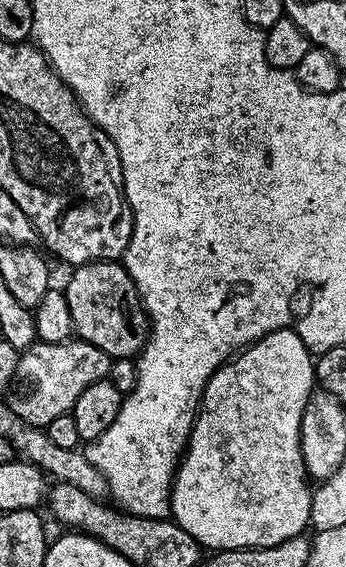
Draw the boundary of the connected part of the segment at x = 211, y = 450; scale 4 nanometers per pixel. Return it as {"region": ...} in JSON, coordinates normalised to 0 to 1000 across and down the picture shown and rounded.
{"region":[[[806,580],[789,587],[772,587],[757,598],[746,598],[731,608],[714,610],[702,619],[647,638],[630,654],[595,675],[590,695],[578,700],[578,720],[566,730],[566,744],[555,748],[555,764],[543,771],[543,790],[535,792],[520,820],[509,827],[509,838],[497,845],[497,866],[491,871],[491,905],[512,926],[546,938],[572,961],[601,972],[642,968],[697,968],[699,965],[792,965],[841,947],[864,947],[896,926],[896,887],[902,885],[902,862],[890,825],[879,822],[873,810],[873,788],[867,787],[867,755],[873,753],[873,725],[884,725],[884,711],[902,702],[913,679],[913,646],[908,624],[890,616],[884,605],[853,584]]]}

